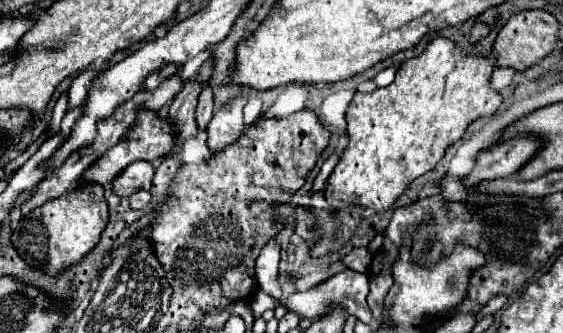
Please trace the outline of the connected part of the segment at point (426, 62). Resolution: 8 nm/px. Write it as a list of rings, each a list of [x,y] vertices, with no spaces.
[[[434,38],[420,56],[406,60],[398,68],[396,80],[392,84],[376,88],[370,94],[356,92],[346,112],[350,142],[328,178],[324,194],[328,204],[336,210],[348,204],[358,204],[364,208],[372,206],[378,212],[390,208],[414,178],[426,174],[440,162],[446,148],[462,138],[472,120],[480,116],[492,116],[500,108],[502,96],[490,86],[494,70],[496,60],[484,54],[464,54],[452,40]]]

